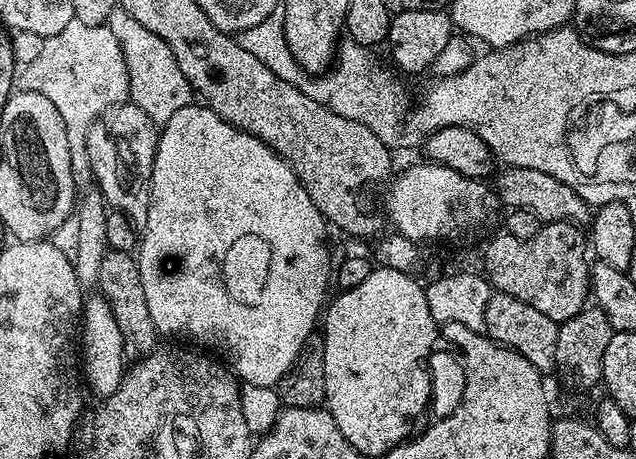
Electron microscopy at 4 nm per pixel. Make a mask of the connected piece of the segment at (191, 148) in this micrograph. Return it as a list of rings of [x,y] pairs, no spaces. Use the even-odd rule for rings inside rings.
[[[192,104],[181,108],[181,112],[173,112],[159,136],[151,173],[151,203],[147,209],[147,224],[142,227],[141,241],[137,246],[139,274],[145,284],[145,301],[149,303],[149,316],[153,316],[156,331],[160,335],[176,334],[179,337],[176,339],[179,340],[192,338],[193,341],[200,342],[195,343],[200,347],[220,350],[230,369],[243,382],[274,387],[275,383],[286,376],[297,352],[301,352],[301,344],[305,344],[305,340],[316,329],[328,297],[327,281],[330,283],[333,278],[333,262],[331,266],[331,258],[327,255],[326,229],[328,227],[323,215],[315,207],[287,161],[274,154],[260,138],[229,124],[221,116],[214,114],[206,104]]]

